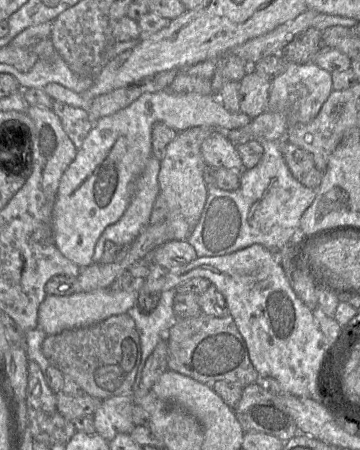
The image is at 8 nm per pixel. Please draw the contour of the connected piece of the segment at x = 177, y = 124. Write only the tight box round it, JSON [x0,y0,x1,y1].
[52,90,251,268]

